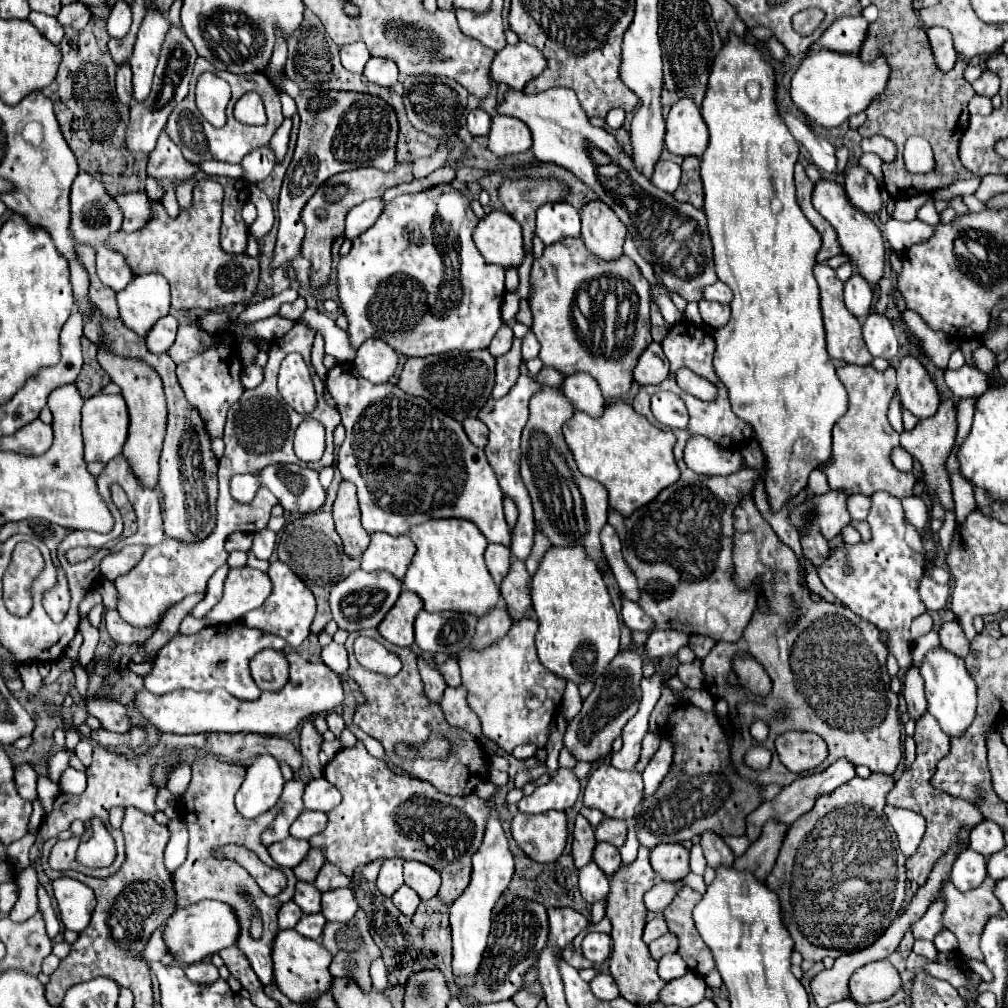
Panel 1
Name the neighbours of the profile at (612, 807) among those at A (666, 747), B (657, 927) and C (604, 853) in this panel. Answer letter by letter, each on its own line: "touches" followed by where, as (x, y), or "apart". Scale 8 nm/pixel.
A: touches (643, 785)
B: apart
C: apart

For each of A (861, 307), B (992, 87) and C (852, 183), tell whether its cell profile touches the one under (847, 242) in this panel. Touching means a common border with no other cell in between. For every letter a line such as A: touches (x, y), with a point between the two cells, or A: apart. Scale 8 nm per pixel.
A: touches (864, 278)
B: apart
C: touches (853, 205)

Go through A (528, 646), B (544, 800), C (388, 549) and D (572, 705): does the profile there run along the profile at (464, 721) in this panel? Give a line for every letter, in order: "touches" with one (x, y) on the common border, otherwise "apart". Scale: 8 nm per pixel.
A: touches (472, 708)
B: apart
C: apart
D: apart

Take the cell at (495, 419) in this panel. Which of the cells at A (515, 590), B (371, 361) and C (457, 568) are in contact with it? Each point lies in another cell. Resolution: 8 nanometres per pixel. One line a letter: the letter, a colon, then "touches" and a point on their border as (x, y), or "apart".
A: touches (518, 557)
B: apart
C: apart

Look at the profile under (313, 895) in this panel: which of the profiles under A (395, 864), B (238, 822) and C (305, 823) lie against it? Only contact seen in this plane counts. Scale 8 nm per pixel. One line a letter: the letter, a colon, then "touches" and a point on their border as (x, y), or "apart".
A: apart
B: touches (294, 890)
C: apart

